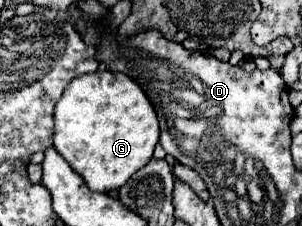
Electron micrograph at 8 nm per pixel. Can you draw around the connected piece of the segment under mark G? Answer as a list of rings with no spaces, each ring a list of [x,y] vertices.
[[[95,71],[91,75],[75,77],[57,101],[53,119],[53,147],[73,167],[73,171],[83,177],[87,187],[97,193],[107,193],[123,187],[135,171],[147,165],[147,161],[153,157],[155,145],[159,143],[159,121],[153,105],[141,87],[123,73],[113,75],[111,71]]]

